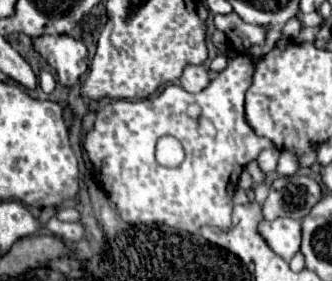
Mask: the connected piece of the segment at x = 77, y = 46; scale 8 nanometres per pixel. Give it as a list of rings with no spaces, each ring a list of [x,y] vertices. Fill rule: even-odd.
[[[37,36],[33,38],[33,48],[47,62],[51,72],[55,72],[57,82],[61,86],[75,86],[79,78],[89,70],[87,58],[89,52],[85,44],[73,36]]]

